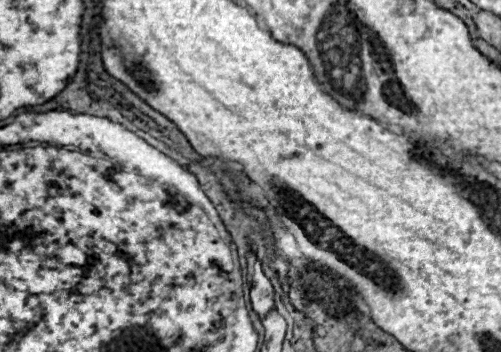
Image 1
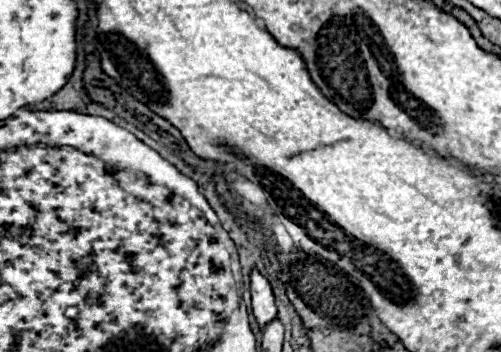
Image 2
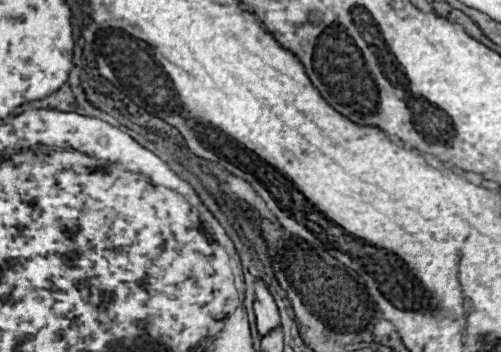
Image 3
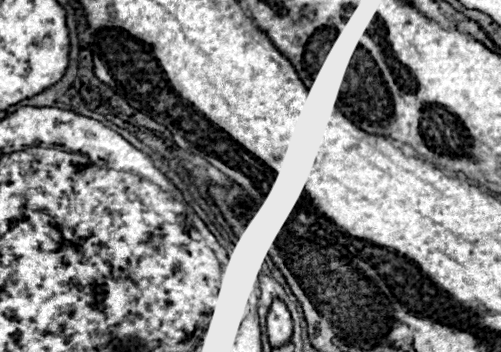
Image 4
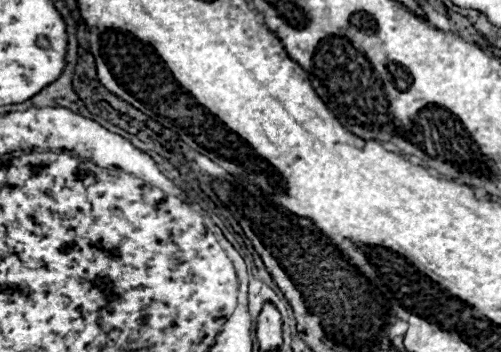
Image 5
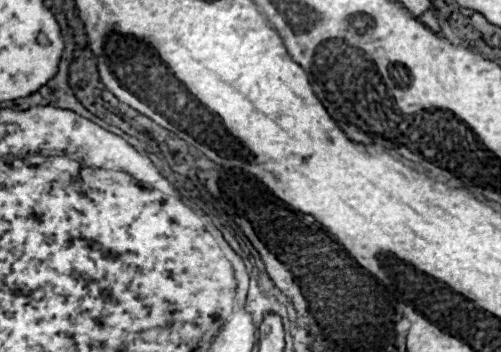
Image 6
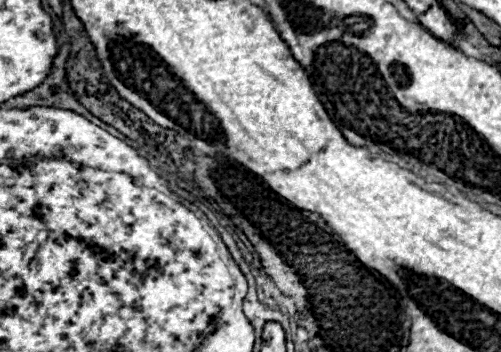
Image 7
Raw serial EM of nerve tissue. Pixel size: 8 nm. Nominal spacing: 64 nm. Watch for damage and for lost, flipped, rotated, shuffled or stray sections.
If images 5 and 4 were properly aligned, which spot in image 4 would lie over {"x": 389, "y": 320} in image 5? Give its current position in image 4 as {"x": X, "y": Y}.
{"x": 400, "y": 324}

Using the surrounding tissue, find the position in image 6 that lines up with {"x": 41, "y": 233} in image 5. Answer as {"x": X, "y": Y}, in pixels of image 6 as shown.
{"x": 41, "y": 233}

